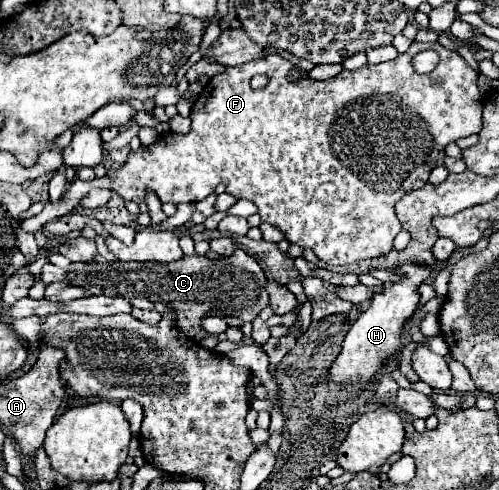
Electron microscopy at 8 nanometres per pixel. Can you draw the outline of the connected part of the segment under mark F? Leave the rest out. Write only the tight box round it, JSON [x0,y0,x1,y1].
[22,42,482,264]

